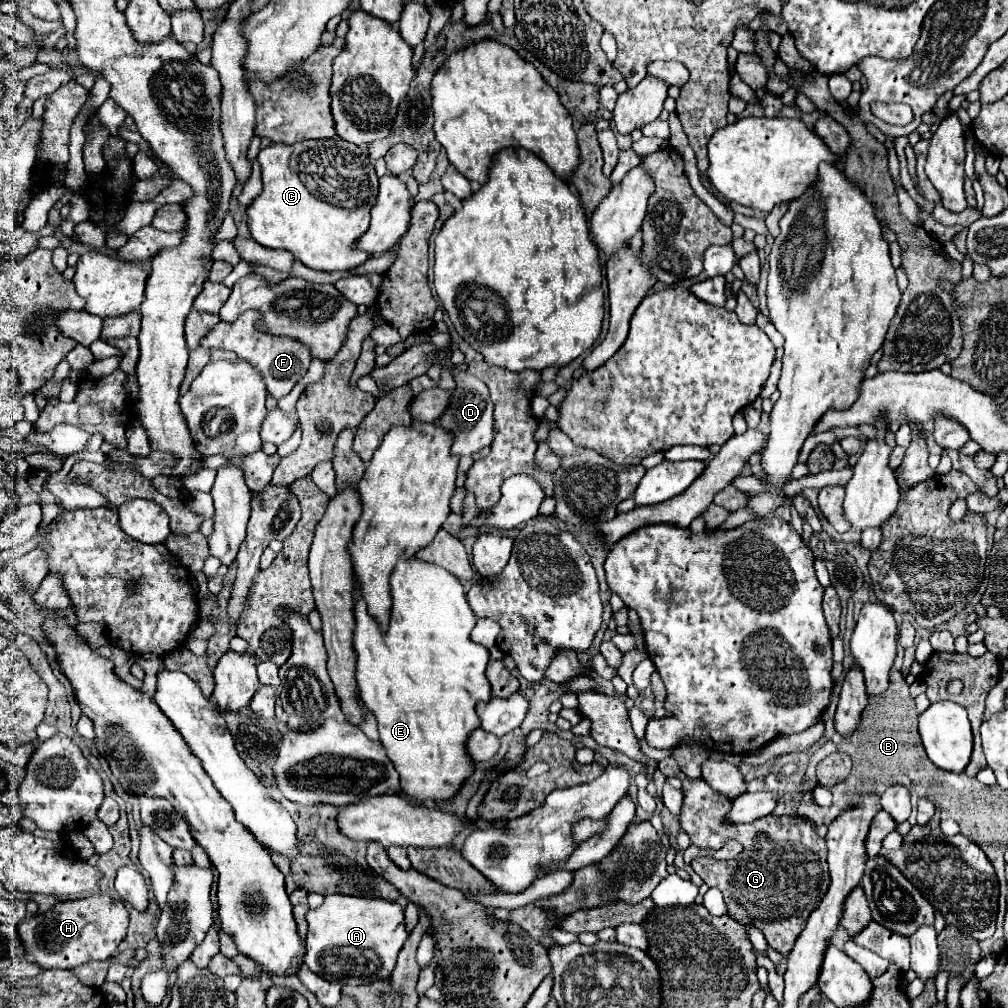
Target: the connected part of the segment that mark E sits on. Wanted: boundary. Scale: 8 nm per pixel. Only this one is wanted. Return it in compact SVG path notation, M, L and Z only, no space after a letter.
M404 559L396 565L392 577L390 577L390 585L392 585L392 615L390 615L390 627L386 633L382 633L380 625L366 613L366 605L364 601L356 599L354 605L354 615L356 615L356 631L354 631L354 649L358 653L358 669L356 669L356 679L358 679L358 687L360 687L360 699L364 701L364 705L372 711L372 715L378 719L378 733L380 733L380 743L386 749L386 755L392 759L396 771L400 773L400 789L406 797L416 799L418 803L424 803L428 799L432 801L448 801L452 797L456 797L456 793L462 789L462 785L466 783L466 779L472 775L474 771L474 761L466 751L466 741L470 737L470 733L474 729L480 727L480 719L476 715L476 705L480 701L488 703L492 699L492 689L490 689L490 681L486 677L486 663L488 663L488 649L474 643L470 639L470 631L476 625L476 617L472 615L472 609L466 601L466 593L462 583L452 577L446 569L440 569L438 565L426 565L418 559Z

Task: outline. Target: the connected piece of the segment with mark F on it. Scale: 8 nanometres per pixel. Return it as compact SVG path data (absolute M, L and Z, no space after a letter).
M242 313L238 317L236 323L232 325L224 325L222 321L200 341L200 347L190 351L190 359L188 359L188 367L186 367L186 375L184 375L184 381L180 385L180 395L184 395L190 387L190 381L210 363L210 351L214 347L218 349L226 349L226 351L234 351L240 359L248 361L256 371L260 371L268 391L272 393L272 397L280 399L284 395L288 395L292 391L292 387L296 385L296 381L306 373L308 365L310 365L310 353L308 353L308 347L302 347L298 341L292 341L290 337L272 337L268 333L258 333L254 329L254 323L256 323L256 317L260 317L260 313Z

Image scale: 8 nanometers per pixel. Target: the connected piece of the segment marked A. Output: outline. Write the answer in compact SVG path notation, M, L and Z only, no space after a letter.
M326 895L318 909L306 913L306 965L330 983L372 985L388 977L396 965L402 943L408 939L404 909L390 901L372 901L350 895Z

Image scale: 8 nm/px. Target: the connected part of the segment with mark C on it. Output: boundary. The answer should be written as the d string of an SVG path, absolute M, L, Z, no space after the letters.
M314 139L314 141L302 141L302 143L294 143L294 145L274 143L274 145L270 145L270 147L266 147L266 149L260 151L258 161L262 165L262 183L264 183L264 189L254 199L254 203L248 207L248 229L250 229L250 235L252 235L254 241L258 241L260 245L270 247L270 249L286 249L296 259L300 259L306 267L316 269L316 271L350 271L350 269L360 267L364 261L368 261L372 257L372 253L360 251L360 249L354 247L354 243L368 231L370 209L374 207L376 197L378 197L378 177L376 177L374 165L370 163L366 147L356 147L356 145L352 145L348 141L340 141L340 139Z

